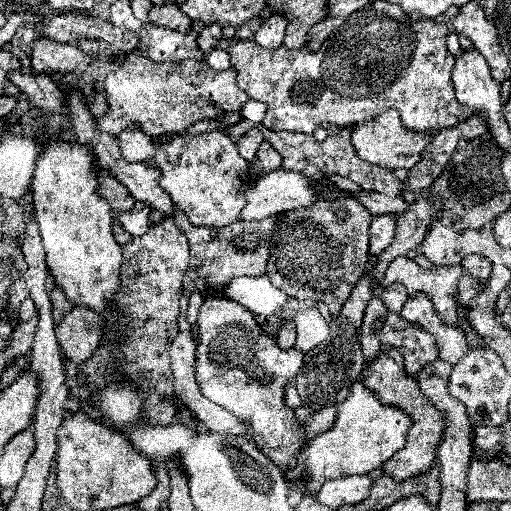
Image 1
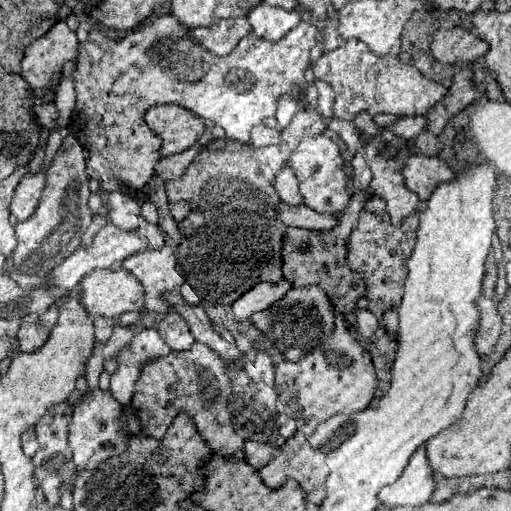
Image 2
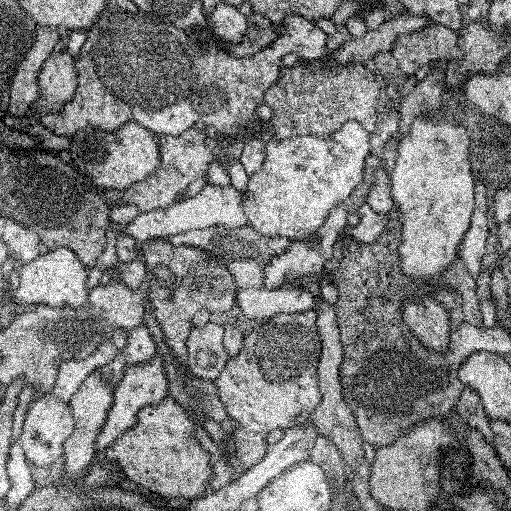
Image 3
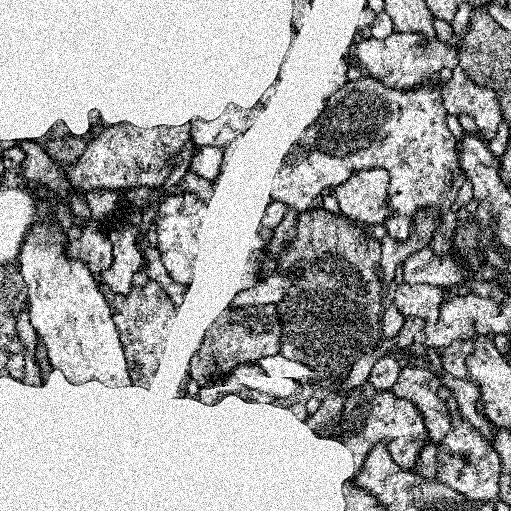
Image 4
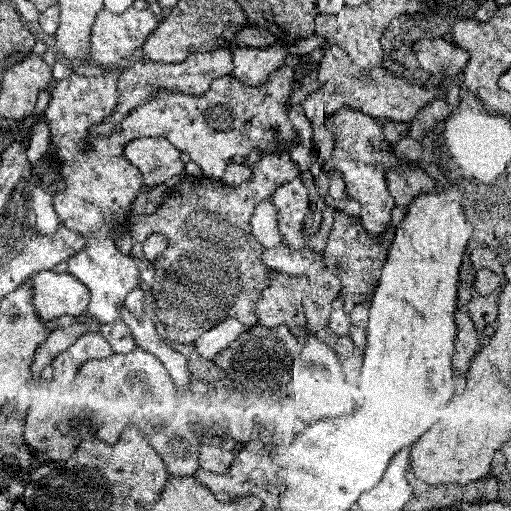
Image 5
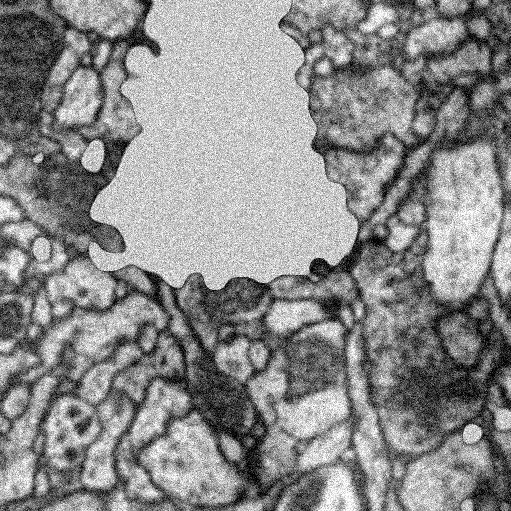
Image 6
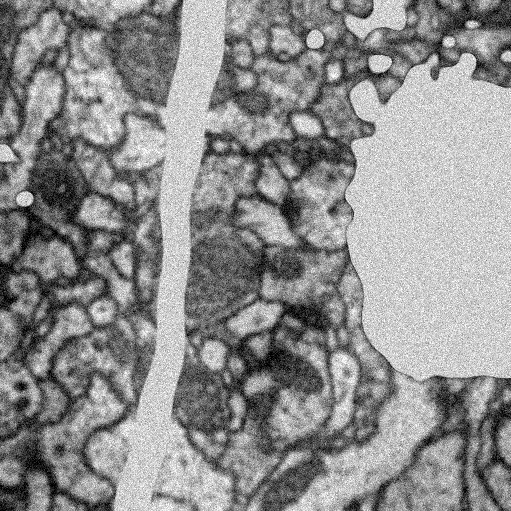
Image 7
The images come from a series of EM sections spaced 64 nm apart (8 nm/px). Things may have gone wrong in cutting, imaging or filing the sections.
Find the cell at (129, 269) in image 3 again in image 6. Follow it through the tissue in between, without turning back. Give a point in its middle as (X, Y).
(222, 401)

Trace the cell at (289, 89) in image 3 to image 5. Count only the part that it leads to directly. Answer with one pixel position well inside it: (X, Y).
(381, 95)

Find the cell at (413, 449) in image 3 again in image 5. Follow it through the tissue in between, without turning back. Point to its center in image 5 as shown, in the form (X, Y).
(461, 451)

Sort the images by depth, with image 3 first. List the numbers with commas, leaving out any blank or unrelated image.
3, 6, 1, 7, 4, 2, 5

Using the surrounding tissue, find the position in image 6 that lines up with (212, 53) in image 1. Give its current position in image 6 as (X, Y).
(334, 61)

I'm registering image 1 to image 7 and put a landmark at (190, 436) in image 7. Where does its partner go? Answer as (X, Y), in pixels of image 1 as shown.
(335, 415)

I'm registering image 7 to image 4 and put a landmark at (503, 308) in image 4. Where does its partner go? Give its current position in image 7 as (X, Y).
(13, 249)

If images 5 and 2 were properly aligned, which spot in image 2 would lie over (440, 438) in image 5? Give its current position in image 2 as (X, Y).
(459, 432)

